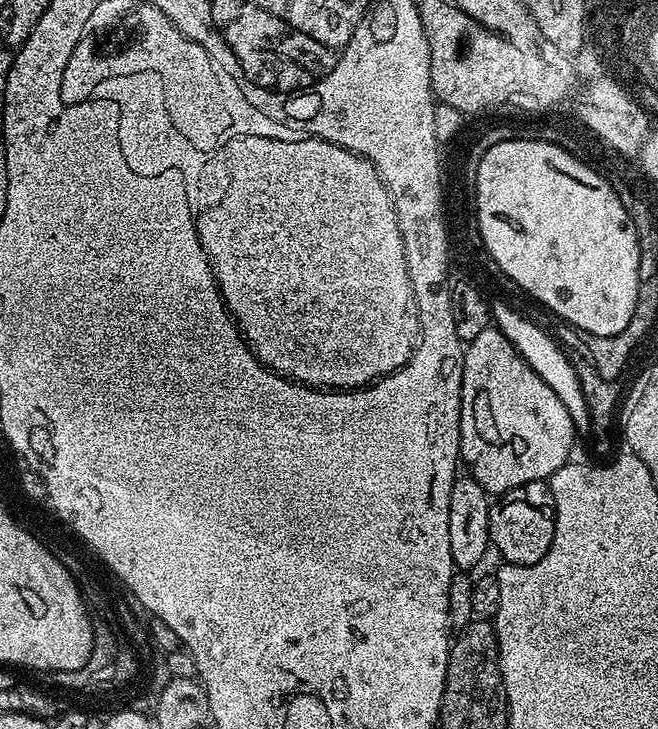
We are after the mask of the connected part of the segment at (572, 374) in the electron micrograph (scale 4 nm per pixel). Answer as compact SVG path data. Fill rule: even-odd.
M499 301L492 304L491 309L493 325L515 346L526 363L550 386L550 390L554 390L554 394L557 394L558 398L561 399L563 406L570 414L571 422L575 426L577 433L587 433L591 429L589 411L586 410L581 383L578 382L577 372L572 366L569 355L565 355L560 350L553 338L544 329L524 318L520 314L521 311Z

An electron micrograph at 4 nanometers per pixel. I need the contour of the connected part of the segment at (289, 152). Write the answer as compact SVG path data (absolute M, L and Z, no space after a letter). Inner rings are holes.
M262 134L259 140L248 140L248 144L264 144L264 152L260 152L260 156L256 156L256 148L252 148L252 156L248 156L248 144L244 144L244 156L236 156L236 160L232 160L232 168L236 168L236 172L232 172L232 188L228 188L228 192L236 192L236 196L244 196L244 200L228 200L228 208L232 208L232 212L208 212L208 208L204 208L204 216L200 216L200 226L197 228L198 238L212 263L216 284L220 287L220 295L223 296L232 319L236 321L241 336L248 341L248 347L252 349L256 359L265 368L271 368L277 376L294 380L309 388L363 388L404 367L420 340L418 302L414 302L414 286L410 286L402 234L398 230L398 218L392 199L380 181L376 165L363 156L347 152L328 140L284 138L282 143L272 144L275 138L272 134Z

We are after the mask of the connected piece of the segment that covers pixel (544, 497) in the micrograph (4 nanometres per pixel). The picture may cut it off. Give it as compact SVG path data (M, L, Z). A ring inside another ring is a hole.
M543 480L526 482L522 486L505 492L499 497L500 504L493 503L490 507L490 544L501 557L501 561L510 564L533 564L538 562L550 550L550 542L554 542L554 498L550 494L547 483Z

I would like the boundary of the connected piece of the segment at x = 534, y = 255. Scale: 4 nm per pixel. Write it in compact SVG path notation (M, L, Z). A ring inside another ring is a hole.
M509 138L490 146L490 150L486 150L486 154L474 168L477 225L480 228L481 240L490 258L520 287L522 293L528 296L532 295L538 303L545 304L554 315L569 320L574 327L580 328L581 333L589 332L595 336L613 336L624 329L626 322L630 322L630 318L634 314L634 306L641 286L638 278L639 242L631 218L627 216L622 202L619 201L608 182L591 164L585 163L579 155L571 156L567 151L571 152L567 147L556 142L549 142L547 139L532 141Z

